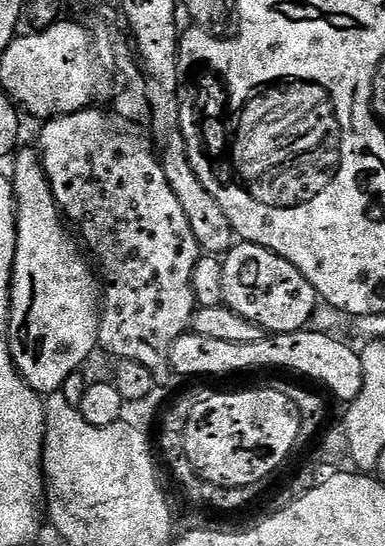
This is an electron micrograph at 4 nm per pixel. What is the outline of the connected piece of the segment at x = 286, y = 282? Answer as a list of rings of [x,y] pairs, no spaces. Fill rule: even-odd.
[[[238,242],[223,259],[224,306],[255,321],[266,333],[286,335],[310,326],[319,306],[317,290],[282,255],[254,243]]]

